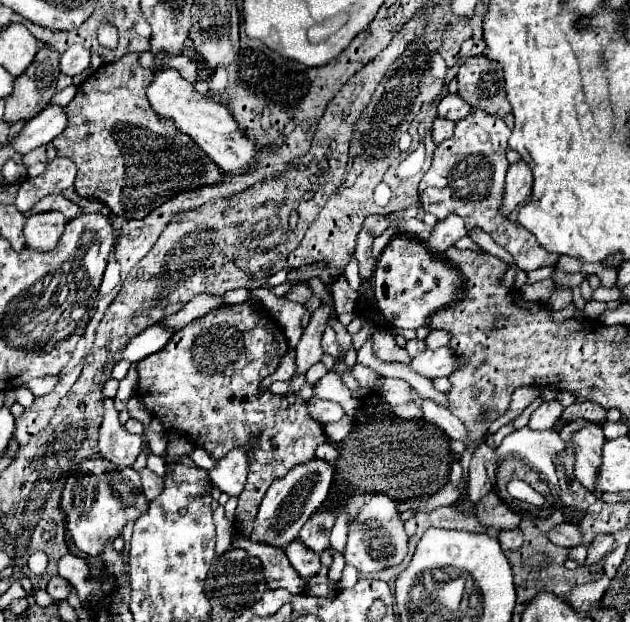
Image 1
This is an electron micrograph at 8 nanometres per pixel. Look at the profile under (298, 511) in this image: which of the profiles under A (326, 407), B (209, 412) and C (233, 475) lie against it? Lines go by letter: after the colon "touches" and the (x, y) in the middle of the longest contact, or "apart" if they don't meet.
A: apart
B: touches (270, 486)
C: apart

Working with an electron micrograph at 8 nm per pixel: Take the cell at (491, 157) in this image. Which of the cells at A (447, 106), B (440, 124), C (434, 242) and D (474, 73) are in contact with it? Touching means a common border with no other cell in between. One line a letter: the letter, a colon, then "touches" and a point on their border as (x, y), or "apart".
A: touches (465, 117)
B: touches (449, 137)
C: touches (459, 218)
D: touches (488, 113)

